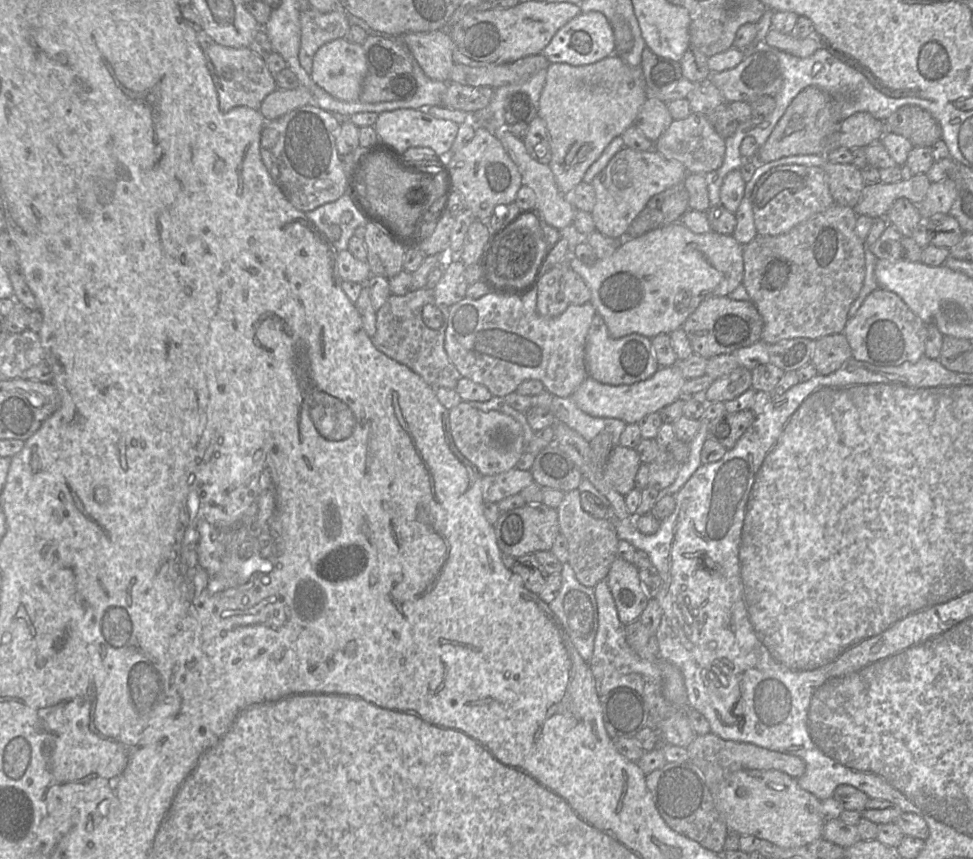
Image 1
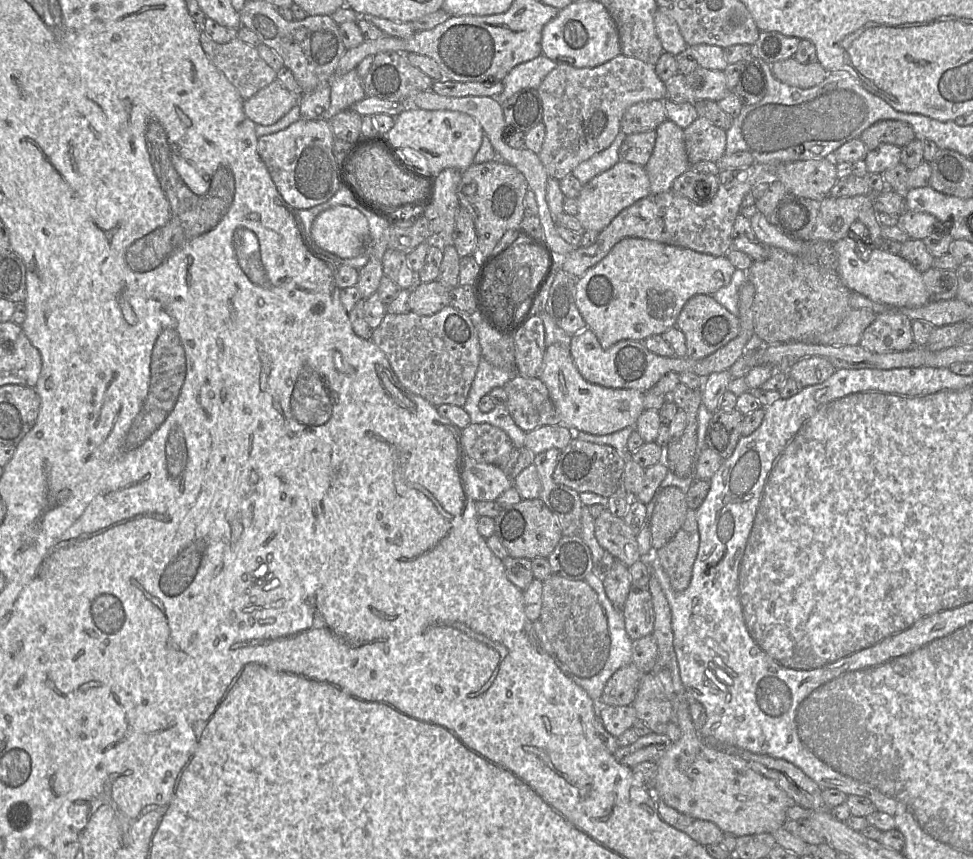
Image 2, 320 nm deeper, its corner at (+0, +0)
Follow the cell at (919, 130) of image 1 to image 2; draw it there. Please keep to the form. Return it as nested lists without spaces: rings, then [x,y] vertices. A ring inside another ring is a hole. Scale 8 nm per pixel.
[[[887,119],[878,121],[865,129],[859,138],[870,151],[885,144],[902,148],[917,137],[909,123]]]

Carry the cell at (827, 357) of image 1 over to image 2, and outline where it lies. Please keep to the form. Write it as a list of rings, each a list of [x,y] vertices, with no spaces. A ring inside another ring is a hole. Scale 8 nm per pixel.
[[[811,356],[795,362],[788,368],[787,373],[789,377],[806,387],[826,381],[836,370],[834,365],[826,358]]]

